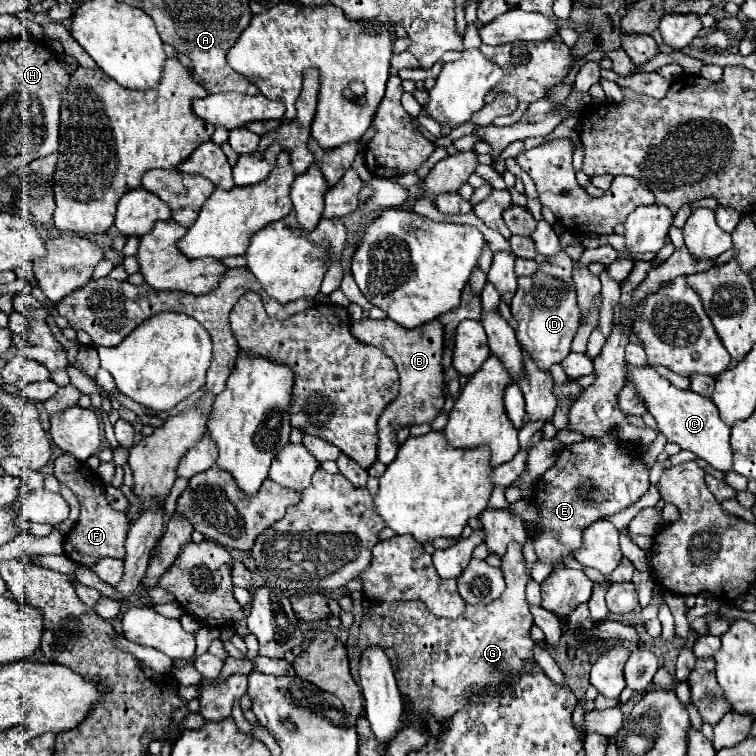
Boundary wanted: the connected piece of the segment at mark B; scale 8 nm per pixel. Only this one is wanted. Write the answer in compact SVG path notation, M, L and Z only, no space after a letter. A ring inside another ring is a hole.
M359 319L359 321L351 321L349 329L357 341L383 349L395 361L395 365L399 365L399 377L401 377L399 395L397 395L397 399L393 399L385 407L385 411L381 413L379 423L377 423L377 427L379 427L377 459L381 463L389 465L395 459L397 449L399 449L397 431L395 431L393 423L397 423L399 427L413 427L413 425L421 425L421 423L431 423L441 413L441 407L445 403L443 367L441 367L443 327L437 319L423 323L421 327L415 327L415 329L405 329L399 323L395 323L393 319L381 319L381 321Z

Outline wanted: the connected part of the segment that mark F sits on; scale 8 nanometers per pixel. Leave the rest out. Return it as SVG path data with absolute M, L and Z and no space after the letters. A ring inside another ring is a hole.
M67 453L59 455L53 463L55 463L55 477L59 479L59 483L67 485L81 503L79 521L73 527L73 531L65 537L65 545L63 545L65 555L71 561L79 565L87 565L87 567L93 567L103 557L125 559L125 539L129 531L129 519L125 517L125 513L111 509L111 505L105 499L105 487L99 481L99 475L91 471L85 463L77 463Z

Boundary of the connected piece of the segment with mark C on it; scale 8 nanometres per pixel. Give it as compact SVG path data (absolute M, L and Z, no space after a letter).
M625 363L625 383L631 383L645 403L647 411L655 417L657 429L667 437L669 443L677 443L681 449L695 453L699 459L707 461L713 469L727 473L733 469L733 451L729 443L731 427L721 423L719 411L709 397L701 397L693 391L681 391L663 379L653 365L633 367Z

